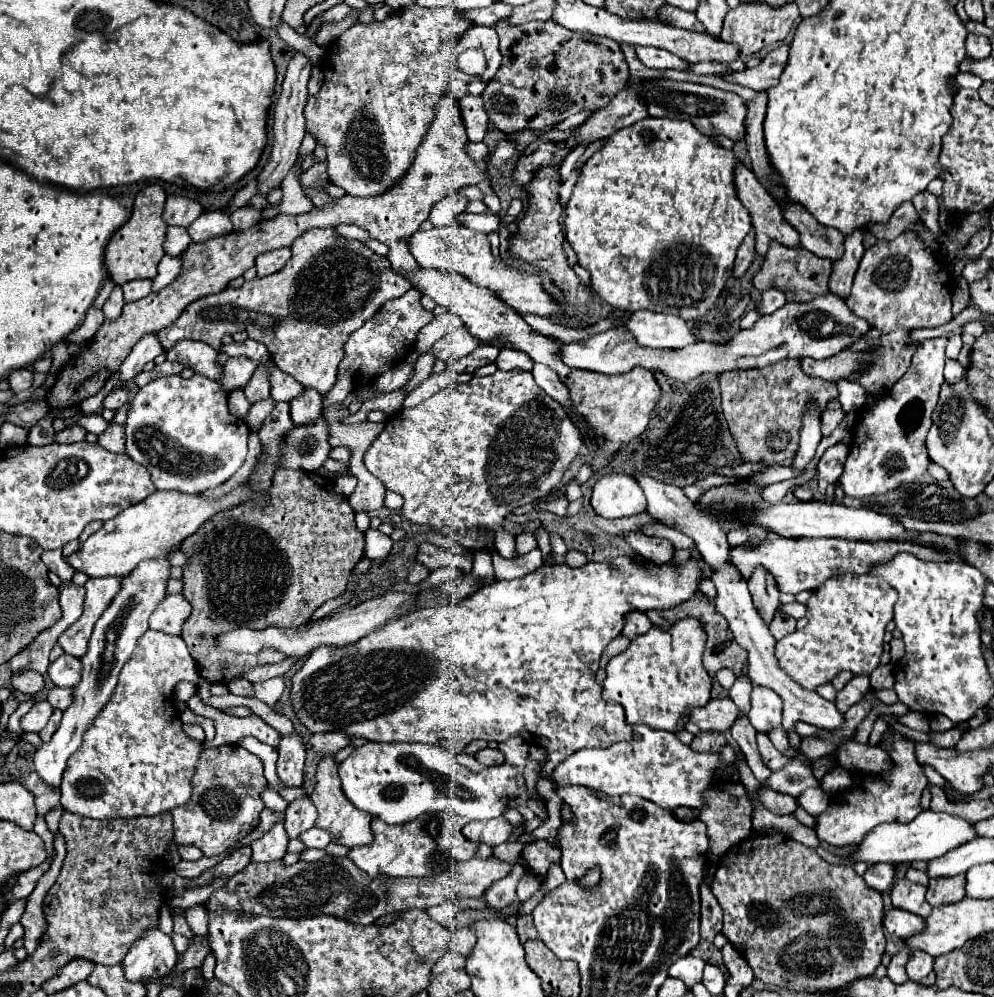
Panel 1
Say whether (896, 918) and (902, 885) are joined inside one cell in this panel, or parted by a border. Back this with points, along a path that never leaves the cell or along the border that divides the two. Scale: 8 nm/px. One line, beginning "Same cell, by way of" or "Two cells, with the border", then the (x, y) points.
Two cells, with the border (893, 908), (904, 909), (905, 911), (909, 911), (909, 913), (920, 915), (920, 918), (926, 918)

